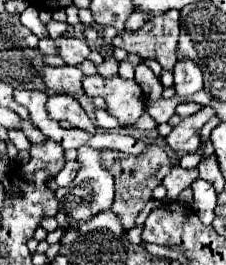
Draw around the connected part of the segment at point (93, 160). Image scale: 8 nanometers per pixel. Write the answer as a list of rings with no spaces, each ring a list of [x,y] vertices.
[[[82,146],[78,150],[78,162],[80,162],[80,170],[78,176],[72,180],[70,186],[66,188],[58,188],[56,190],[56,198],[60,202],[60,208],[74,220],[82,220],[88,222],[92,220],[96,214],[108,210],[112,206],[114,200],[114,182],[112,176],[100,166],[100,150],[92,150],[88,146]]]

